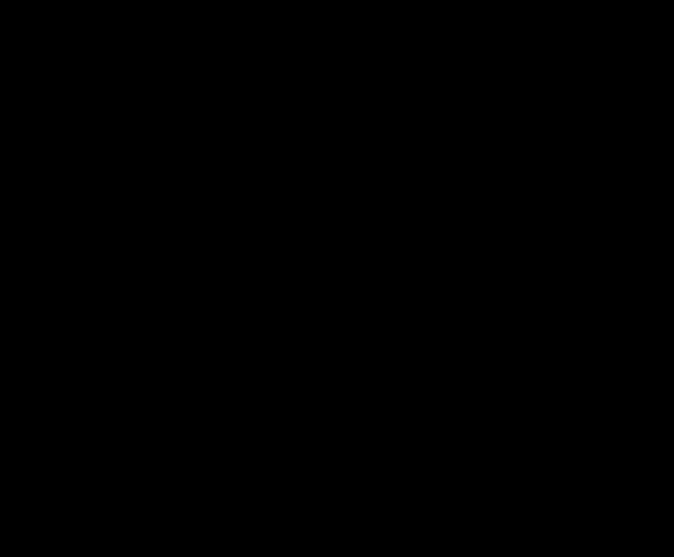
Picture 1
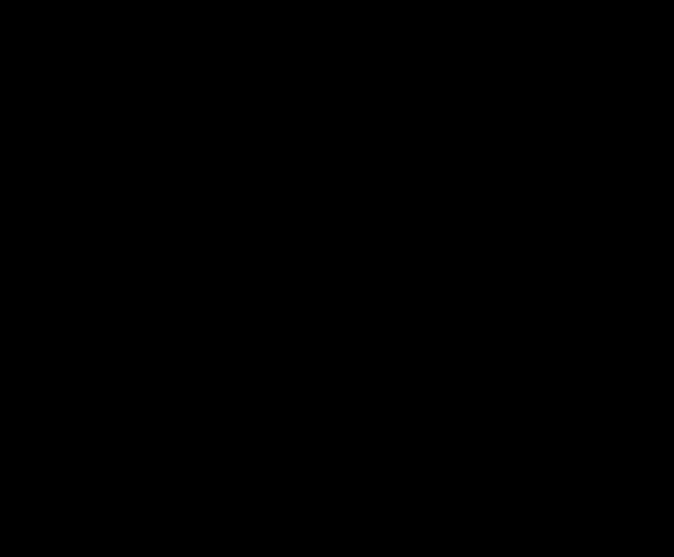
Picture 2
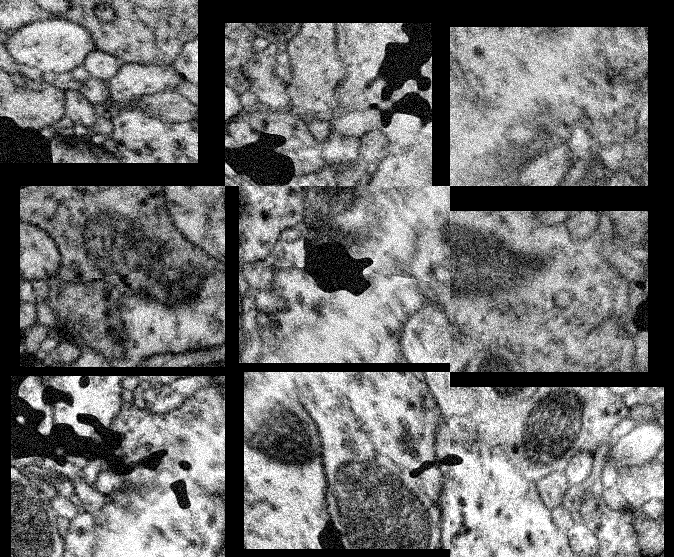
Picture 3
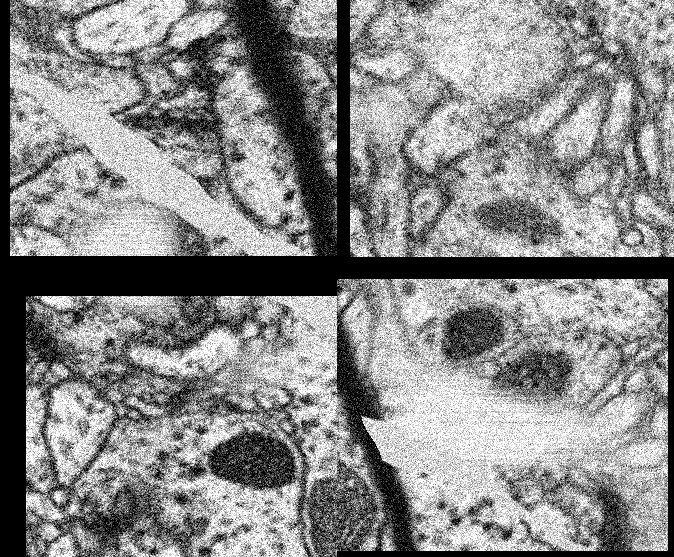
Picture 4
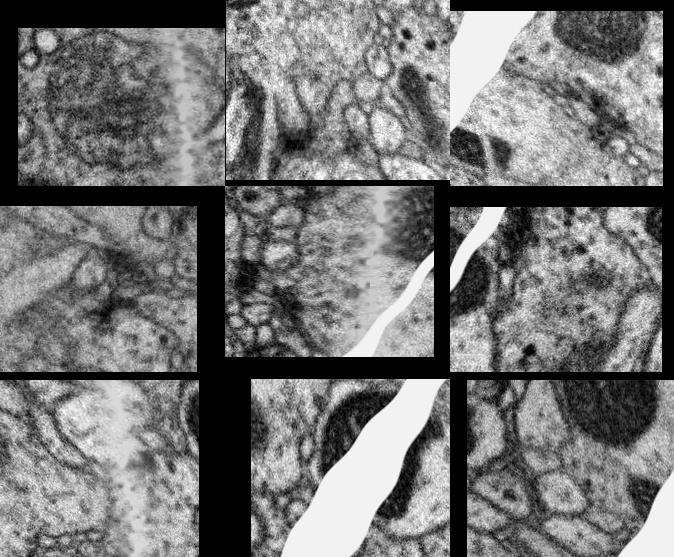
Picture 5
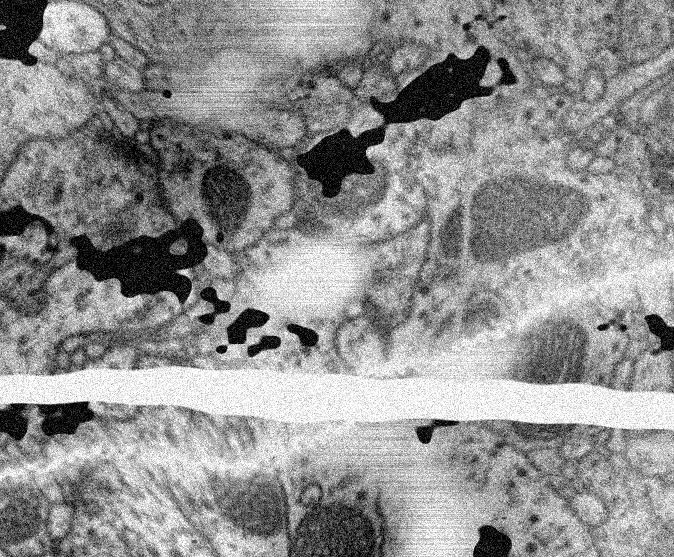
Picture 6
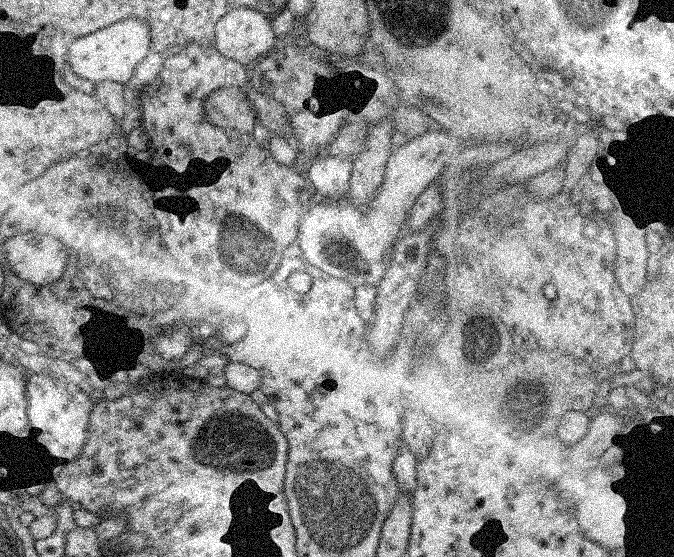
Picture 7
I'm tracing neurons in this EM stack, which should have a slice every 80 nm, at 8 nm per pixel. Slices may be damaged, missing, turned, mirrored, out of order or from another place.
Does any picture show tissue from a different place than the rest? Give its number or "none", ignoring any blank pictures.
none

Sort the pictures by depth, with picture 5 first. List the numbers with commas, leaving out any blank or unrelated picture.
5, 7, 4, 3, 6

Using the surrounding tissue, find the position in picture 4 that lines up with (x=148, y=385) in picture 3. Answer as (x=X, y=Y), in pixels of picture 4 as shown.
(x=145, y=397)

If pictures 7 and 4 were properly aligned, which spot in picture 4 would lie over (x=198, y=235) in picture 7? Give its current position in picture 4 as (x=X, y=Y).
(x=271, y=185)

